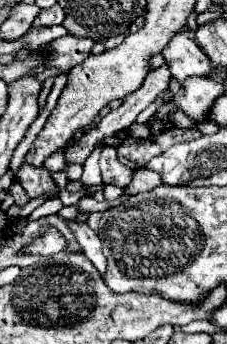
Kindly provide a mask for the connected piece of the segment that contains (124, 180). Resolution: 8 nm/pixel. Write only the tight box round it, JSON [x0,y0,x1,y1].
[99,144,133,186]

